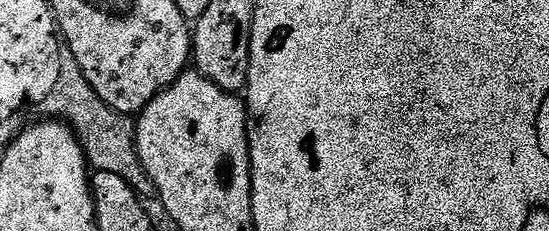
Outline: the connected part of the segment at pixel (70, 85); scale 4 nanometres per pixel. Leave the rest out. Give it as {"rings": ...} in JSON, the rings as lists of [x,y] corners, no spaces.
{"rings":[[[66,43],[60,44],[59,54],[61,55],[61,75],[57,87],[53,87],[49,98],[50,116],[55,119],[64,119],[66,124],[75,130],[79,140],[83,142],[83,153],[92,170],[113,171],[113,175],[121,175],[121,179],[125,179],[125,183],[129,183],[140,198],[154,198],[156,196],[155,184],[149,179],[149,175],[139,162],[139,152],[135,146],[135,121],[128,114],[113,111],[113,107],[109,107],[109,103],[105,103],[101,99],[101,95],[97,95],[97,91],[93,91],[93,87],[89,87],[77,59],[73,59],[73,51]]]}

